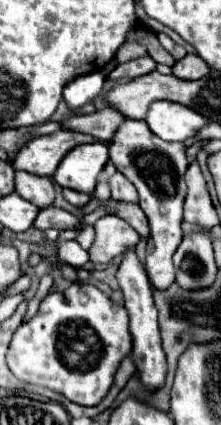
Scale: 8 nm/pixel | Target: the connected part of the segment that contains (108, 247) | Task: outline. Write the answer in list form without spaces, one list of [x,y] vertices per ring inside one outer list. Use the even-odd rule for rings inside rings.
[[[107,214],[95,222],[95,242],[89,248],[89,258],[95,264],[107,264],[137,242],[139,234],[125,220]]]

